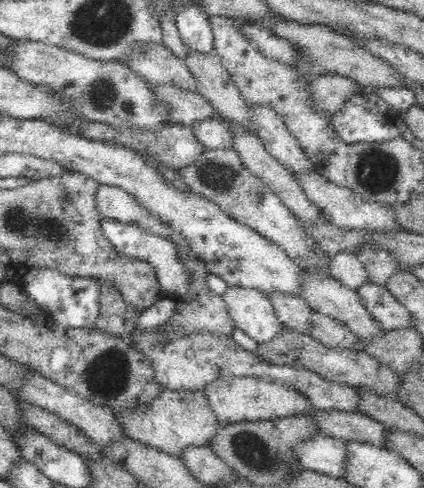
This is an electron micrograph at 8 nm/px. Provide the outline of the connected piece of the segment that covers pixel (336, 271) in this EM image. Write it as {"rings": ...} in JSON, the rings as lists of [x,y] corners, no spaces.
{"rings":[[[341,251],[339,255],[332,258],[330,276],[351,290],[359,290],[359,287],[370,281],[363,263],[354,253],[348,253],[347,251]]]}

